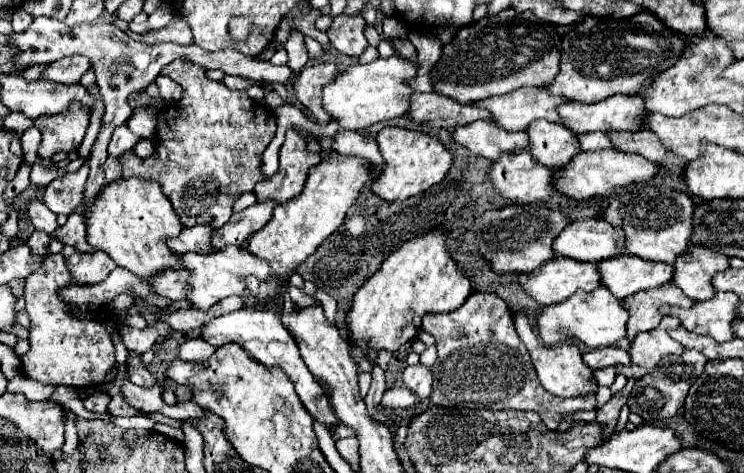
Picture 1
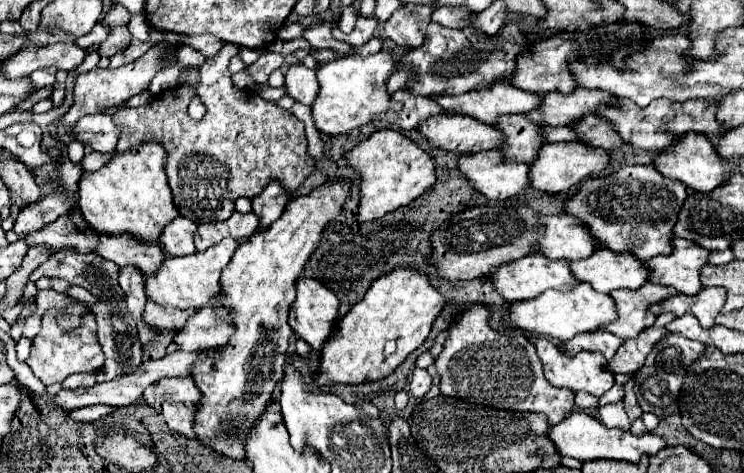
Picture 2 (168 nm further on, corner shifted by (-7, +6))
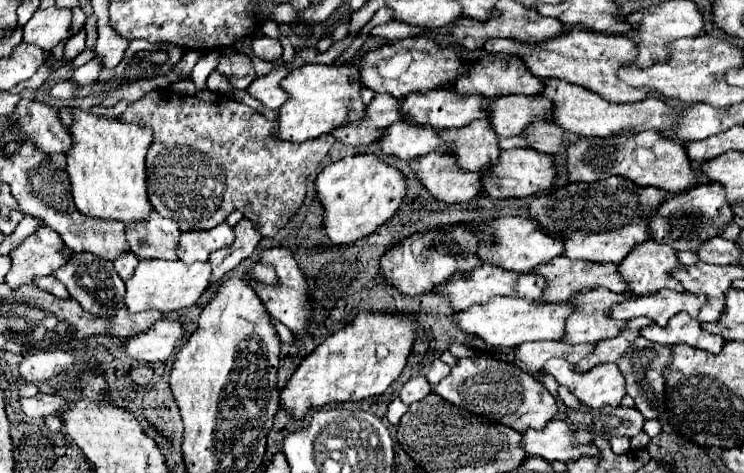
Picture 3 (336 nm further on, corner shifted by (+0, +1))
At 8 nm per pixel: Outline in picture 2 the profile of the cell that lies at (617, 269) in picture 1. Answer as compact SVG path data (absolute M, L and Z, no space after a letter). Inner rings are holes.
M599 249L587 259L571 263L571 271L597 291L611 293L615 289L637 289L649 281L649 267L631 253L615 253Z

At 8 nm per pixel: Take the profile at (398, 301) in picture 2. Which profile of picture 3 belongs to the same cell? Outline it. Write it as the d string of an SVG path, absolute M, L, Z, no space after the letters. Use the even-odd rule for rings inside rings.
M360 312L360 316L352 324L348 324L342 330L328 336L314 352L310 352L302 360L298 370L288 380L286 388L280 392L284 410L294 420L304 420L304 416L308 414L310 408L326 406L332 402L360 402L360 400L366 400L372 396L380 396L400 376L400 372L406 366L406 360L410 356L410 350L412 350L414 338L416 338L412 328L416 328L416 326L412 326L412 320L404 320L402 316L398 318L398 316L384 314L384 312Z

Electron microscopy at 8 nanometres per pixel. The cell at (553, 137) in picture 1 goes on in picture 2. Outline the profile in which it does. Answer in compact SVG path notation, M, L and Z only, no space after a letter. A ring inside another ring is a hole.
M507 115L507 119L499 119L499 129L507 135L507 143L503 143L503 151L507 159L517 159L517 163L531 164L537 159L543 141L543 127L533 125L527 115Z

